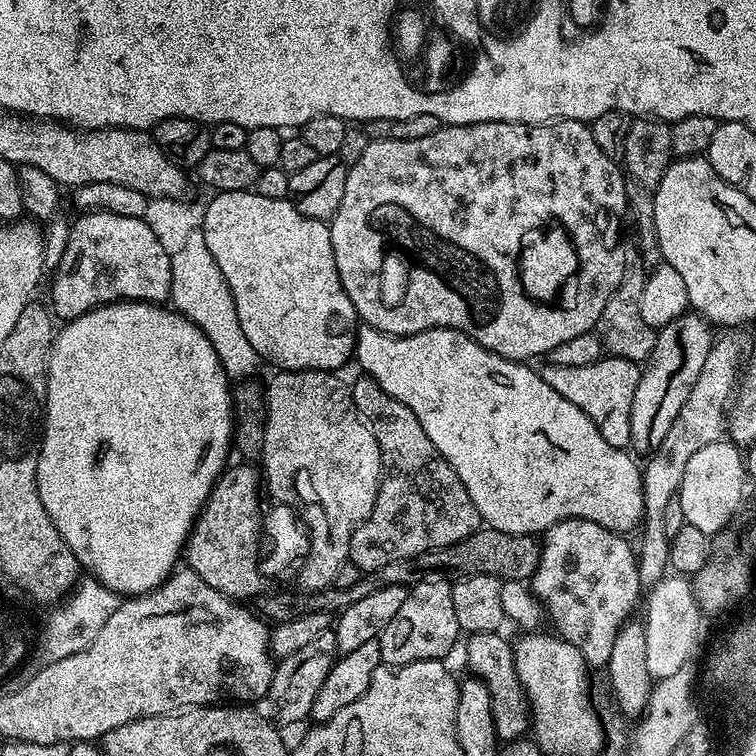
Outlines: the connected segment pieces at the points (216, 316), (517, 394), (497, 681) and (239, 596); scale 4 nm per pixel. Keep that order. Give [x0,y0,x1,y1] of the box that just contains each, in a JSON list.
[[171,231,262,382],[354,326,644,535],[468,632,532,741],[182,462,265,602]]

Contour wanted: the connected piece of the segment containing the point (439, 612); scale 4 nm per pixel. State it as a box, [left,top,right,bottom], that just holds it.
[380,578,462,666]

